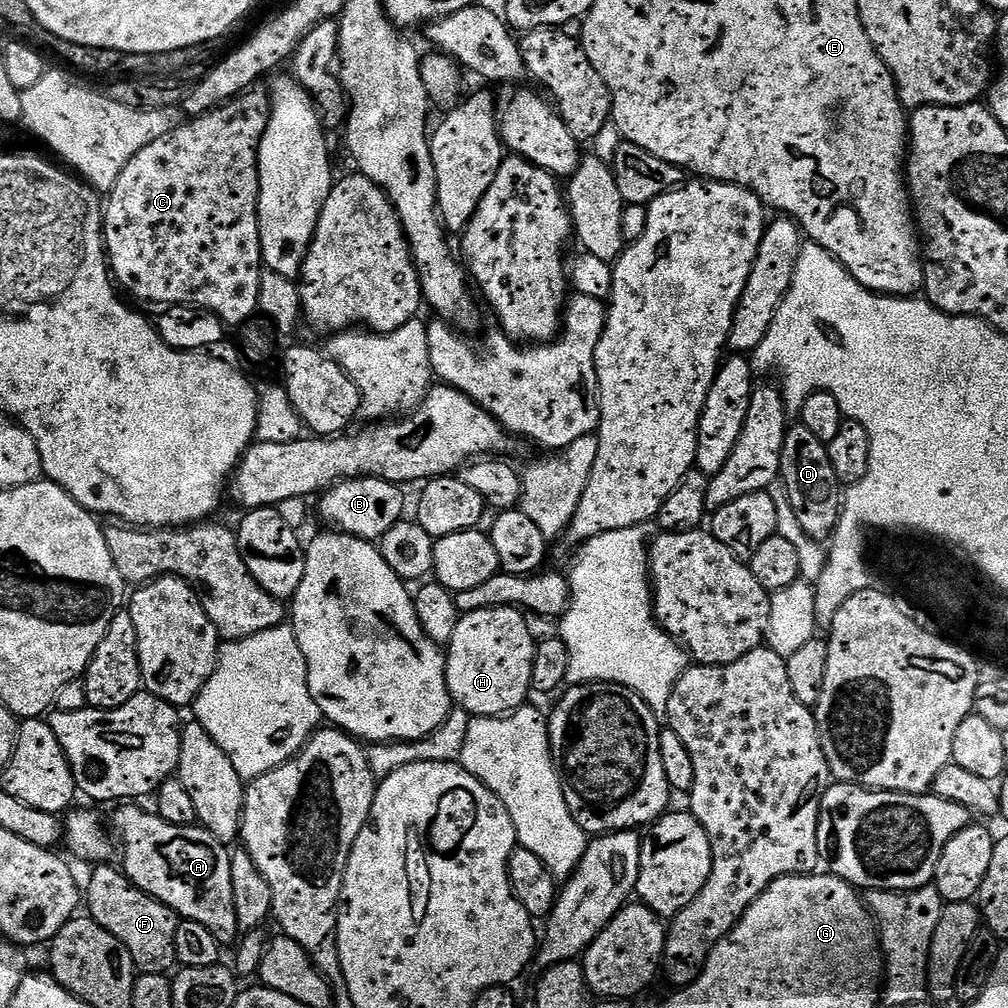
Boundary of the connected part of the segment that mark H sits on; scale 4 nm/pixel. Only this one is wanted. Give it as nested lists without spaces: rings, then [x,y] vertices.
[[[515,606],[487,608],[463,613],[454,626],[452,640],[446,646],[446,682],[455,707],[464,708],[469,717],[506,716],[517,708],[525,707],[527,700],[524,699],[532,692],[534,654],[538,643],[537,637],[532,637],[532,632],[528,629],[527,618],[529,619]]]

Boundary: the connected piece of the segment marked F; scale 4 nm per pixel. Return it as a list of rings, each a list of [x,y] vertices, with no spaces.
[[[100,862],[93,867],[96,869],[88,880],[88,888],[86,884],[87,915],[96,920],[98,926],[114,934],[114,938],[118,938],[126,950],[130,950],[130,958],[141,973],[149,972],[159,976],[171,973],[178,964],[176,931],[181,917],[155,896],[147,896],[143,890],[134,887],[119,867],[111,868],[112,866],[111,863]]]

